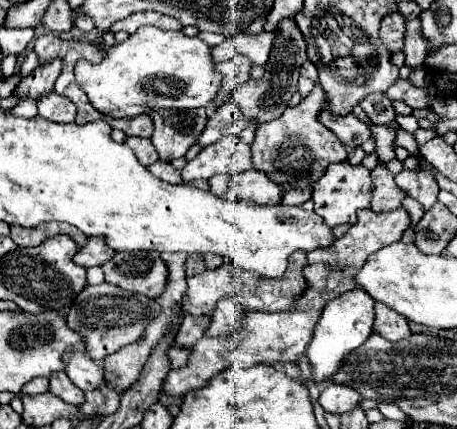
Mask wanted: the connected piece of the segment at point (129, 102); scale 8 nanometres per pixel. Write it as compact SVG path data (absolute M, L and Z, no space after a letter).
M139 27L129 39L109 47L101 63L75 63L77 85L89 97L89 103L107 117L133 119L159 109L197 109L221 89L221 77L213 71L211 49L197 37L185 37L181 31L161 31L157 27Z

